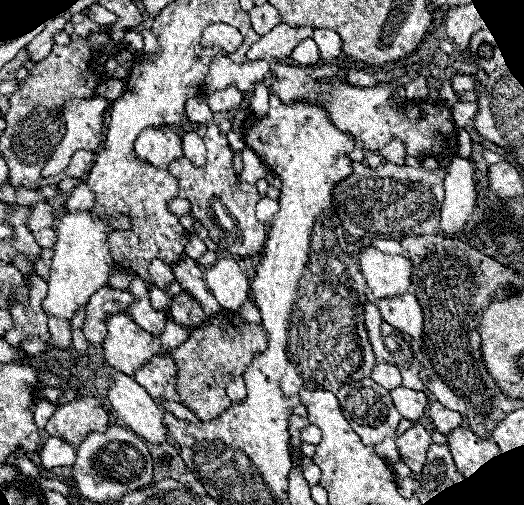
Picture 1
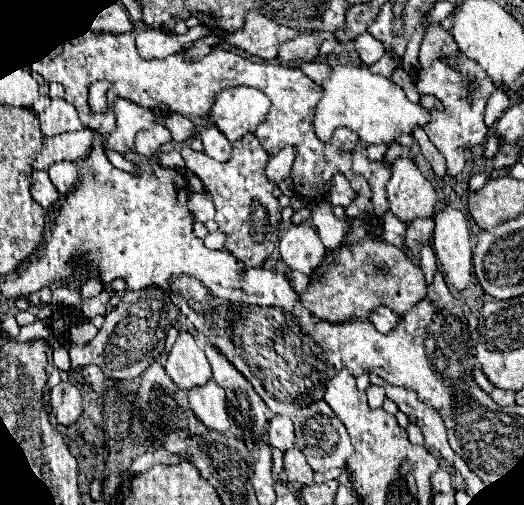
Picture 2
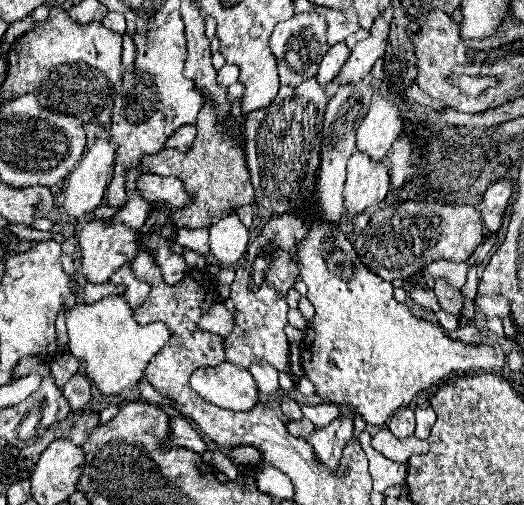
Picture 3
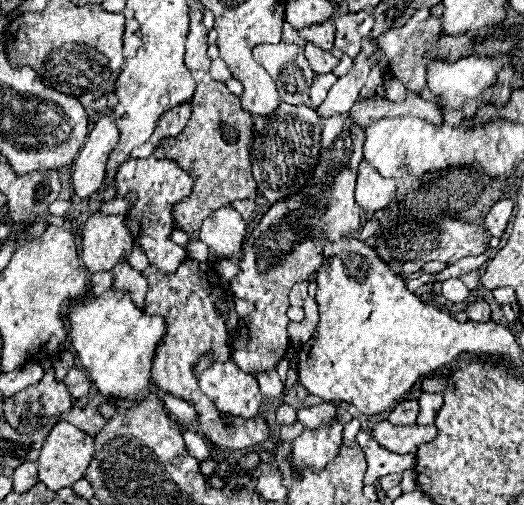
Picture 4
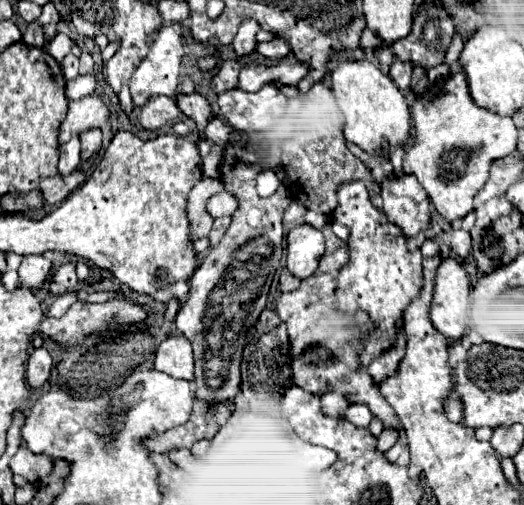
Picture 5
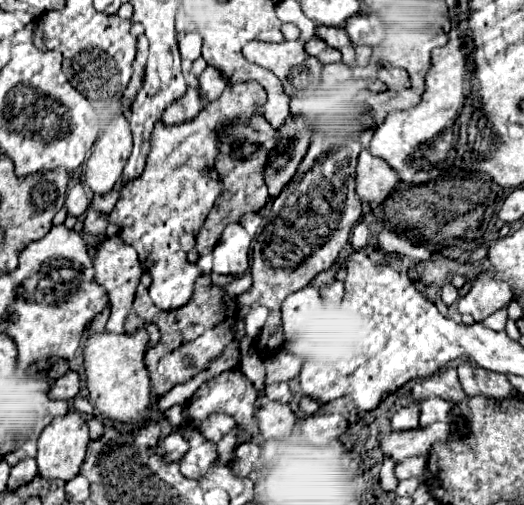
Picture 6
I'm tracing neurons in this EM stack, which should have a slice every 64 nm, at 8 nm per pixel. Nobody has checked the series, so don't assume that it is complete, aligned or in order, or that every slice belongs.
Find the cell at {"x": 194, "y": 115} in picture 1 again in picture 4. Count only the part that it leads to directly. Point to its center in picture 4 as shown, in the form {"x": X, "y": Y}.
{"x": 286, "y": 415}

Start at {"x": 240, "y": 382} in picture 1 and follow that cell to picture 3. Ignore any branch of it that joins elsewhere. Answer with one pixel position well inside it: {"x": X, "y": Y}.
{"x": 182, "y": 140}

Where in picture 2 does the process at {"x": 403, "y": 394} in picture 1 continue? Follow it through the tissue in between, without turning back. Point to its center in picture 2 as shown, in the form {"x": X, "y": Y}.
{"x": 295, "y": 467}

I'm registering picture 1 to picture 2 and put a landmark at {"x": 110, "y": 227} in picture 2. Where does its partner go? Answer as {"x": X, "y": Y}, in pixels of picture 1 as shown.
{"x": 320, "y": 112}

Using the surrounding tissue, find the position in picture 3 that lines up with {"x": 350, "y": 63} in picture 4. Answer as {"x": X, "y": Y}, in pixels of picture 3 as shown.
{"x": 369, "y": 35}

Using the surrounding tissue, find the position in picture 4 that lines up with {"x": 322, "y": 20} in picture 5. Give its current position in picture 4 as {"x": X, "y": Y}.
{"x": 142, "y": 458}

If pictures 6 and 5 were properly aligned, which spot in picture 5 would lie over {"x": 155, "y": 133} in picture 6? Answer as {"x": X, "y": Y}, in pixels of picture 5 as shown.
{"x": 407, "y": 343}

